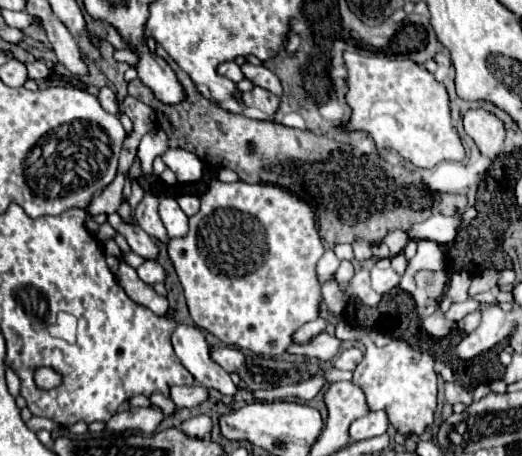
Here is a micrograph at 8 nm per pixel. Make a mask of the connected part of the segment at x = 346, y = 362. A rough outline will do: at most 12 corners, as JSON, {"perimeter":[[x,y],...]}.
{"perimeter":[[356,349],[342,351],[334,367],[354,371],[362,361],[362,351]]}

